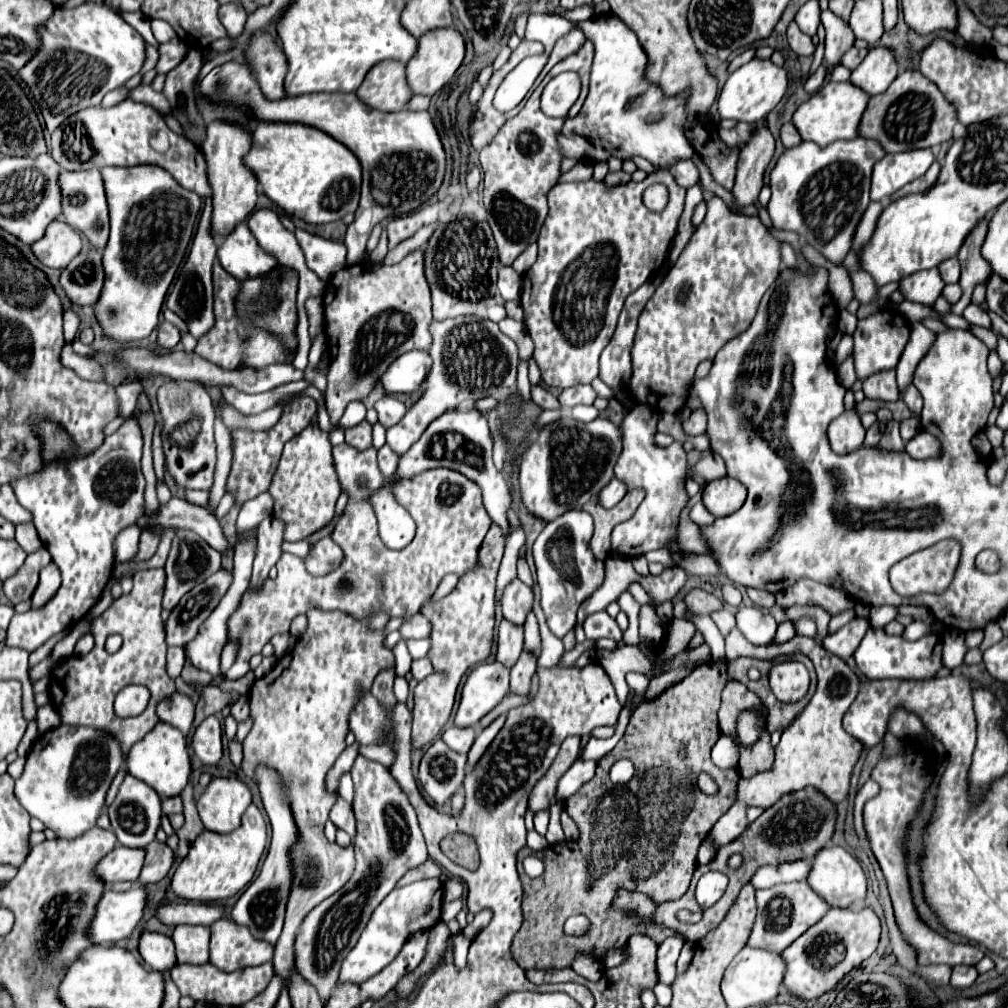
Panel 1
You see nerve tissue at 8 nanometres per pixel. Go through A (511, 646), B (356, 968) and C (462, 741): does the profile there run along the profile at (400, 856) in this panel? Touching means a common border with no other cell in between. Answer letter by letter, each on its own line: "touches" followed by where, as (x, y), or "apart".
A: apart
B: touches (373, 913)
C: apart

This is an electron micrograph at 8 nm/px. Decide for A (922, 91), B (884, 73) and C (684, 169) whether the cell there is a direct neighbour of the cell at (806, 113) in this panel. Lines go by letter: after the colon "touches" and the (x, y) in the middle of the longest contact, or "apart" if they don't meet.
A: touches (863, 115)
B: touches (859, 87)
C: apart

